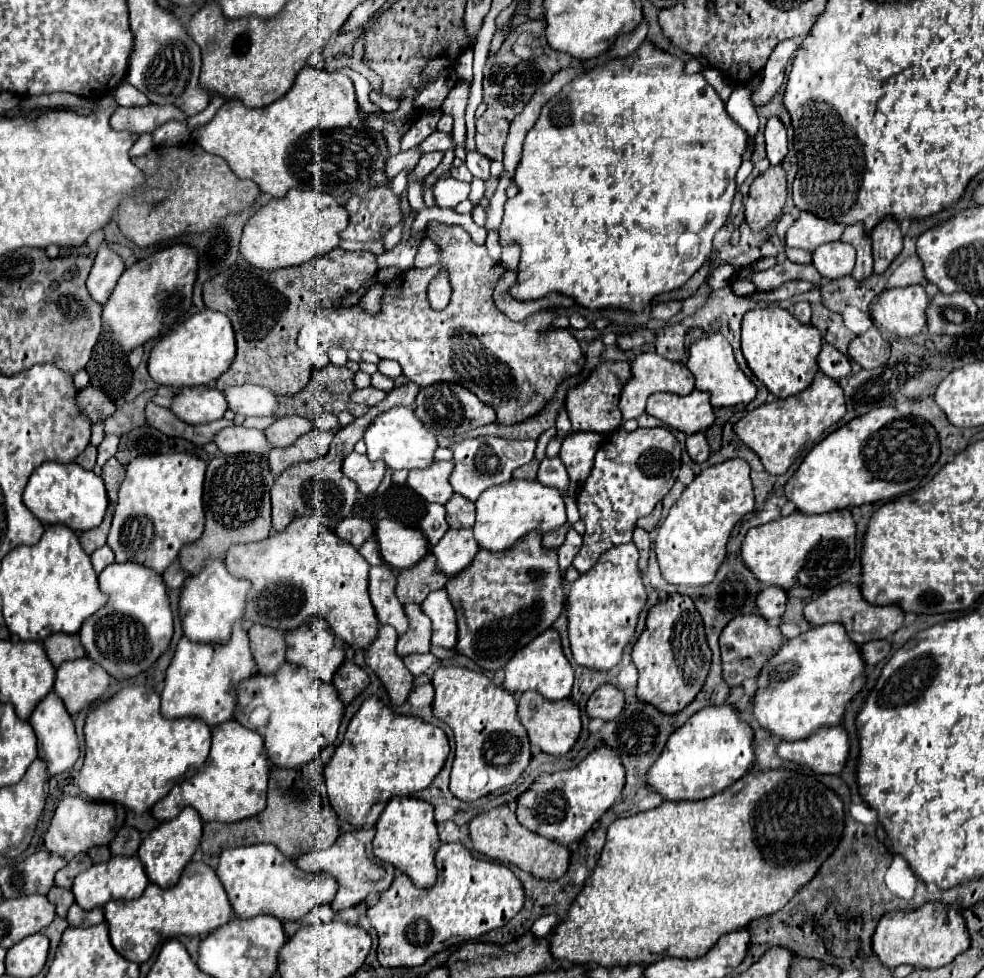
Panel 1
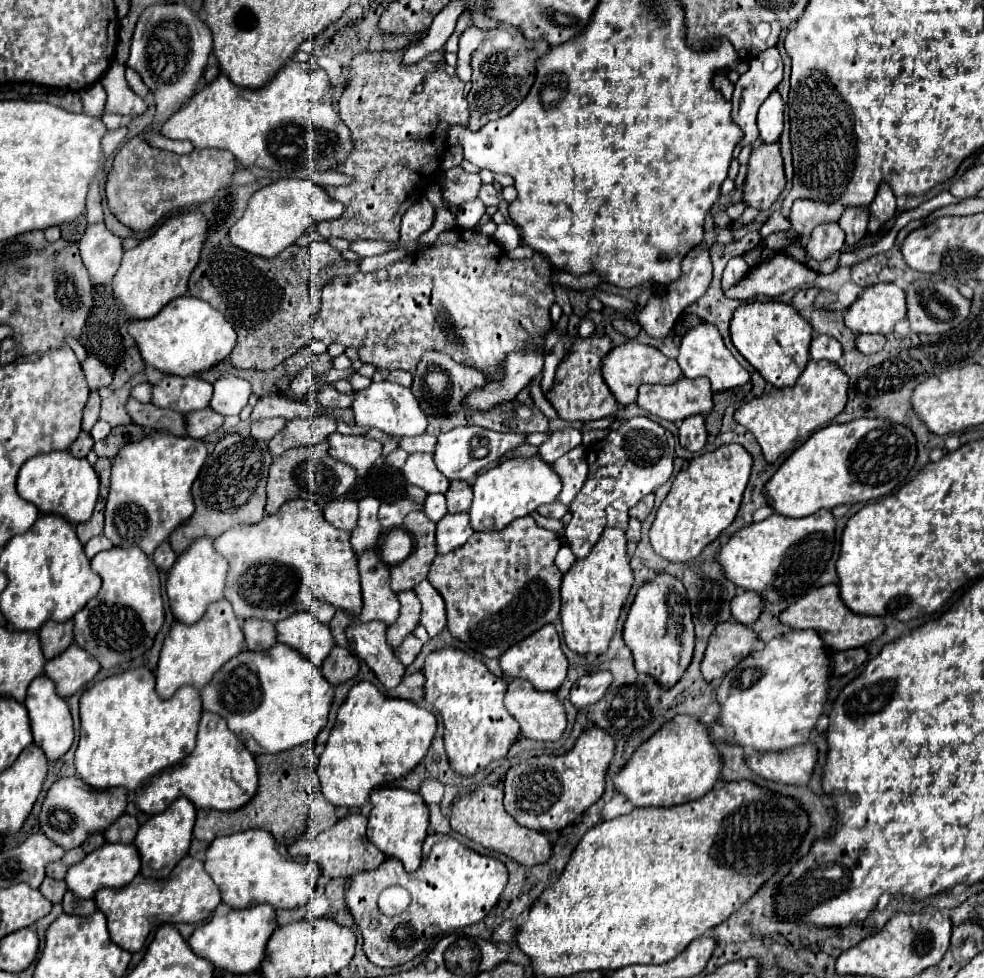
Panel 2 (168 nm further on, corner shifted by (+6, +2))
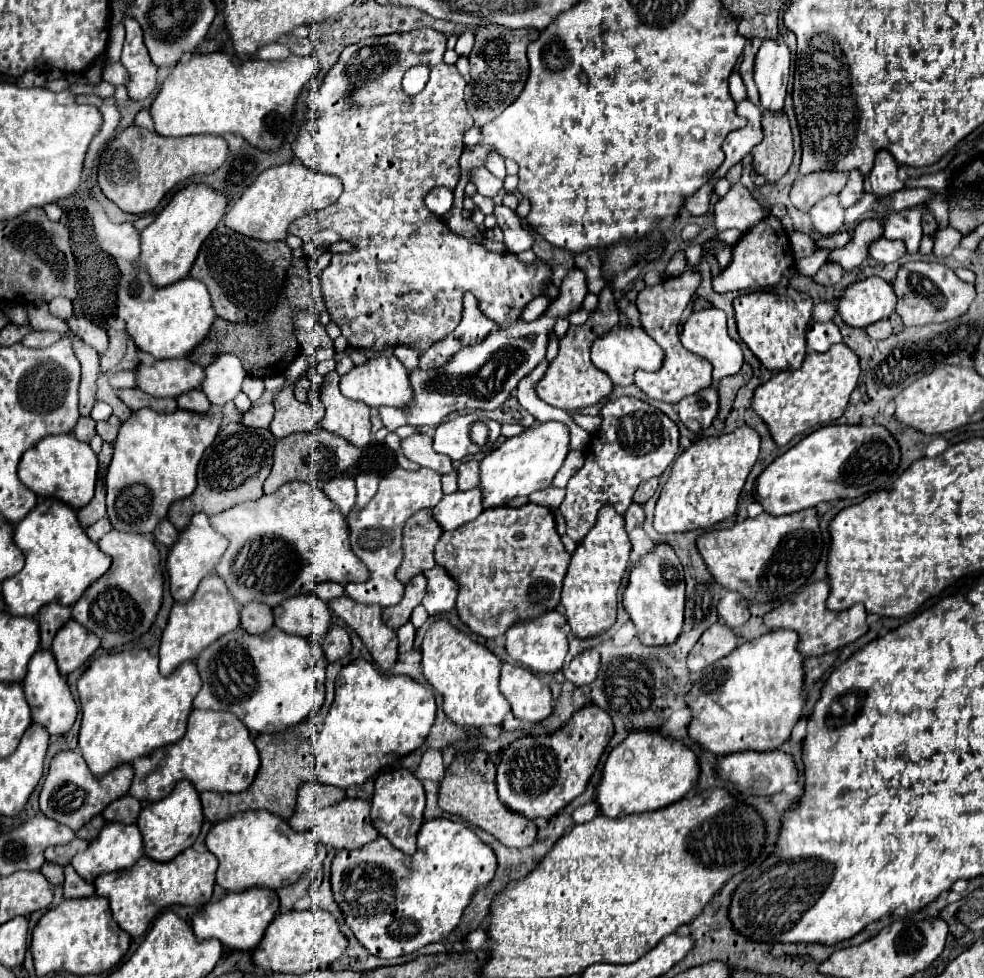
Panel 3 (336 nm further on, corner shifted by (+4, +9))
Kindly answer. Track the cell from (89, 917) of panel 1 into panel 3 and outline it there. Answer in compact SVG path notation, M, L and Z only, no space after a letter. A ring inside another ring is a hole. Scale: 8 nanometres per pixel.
M66 864L64 874L66 874L64 898L86 898L86 896L94 894L94 886L90 882L86 882L84 878L80 878L70 864Z

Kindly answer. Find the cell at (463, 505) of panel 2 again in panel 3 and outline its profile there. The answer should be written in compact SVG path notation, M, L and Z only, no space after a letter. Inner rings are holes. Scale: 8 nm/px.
M470 460L458 466L458 488L460 490L470 490L480 484L480 462Z

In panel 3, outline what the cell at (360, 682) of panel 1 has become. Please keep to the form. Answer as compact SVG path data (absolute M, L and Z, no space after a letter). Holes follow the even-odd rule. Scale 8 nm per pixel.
M332 626L326 636L322 638L322 650L328 662L336 662L340 658L344 658L350 652L350 636L344 628L340 626Z

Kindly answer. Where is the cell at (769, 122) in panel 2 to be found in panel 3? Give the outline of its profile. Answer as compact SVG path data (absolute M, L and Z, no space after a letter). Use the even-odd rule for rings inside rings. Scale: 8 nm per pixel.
M764 40L754 56L754 84L760 92L762 110L782 110L786 84L788 84L788 66L790 66L790 48L780 40Z

